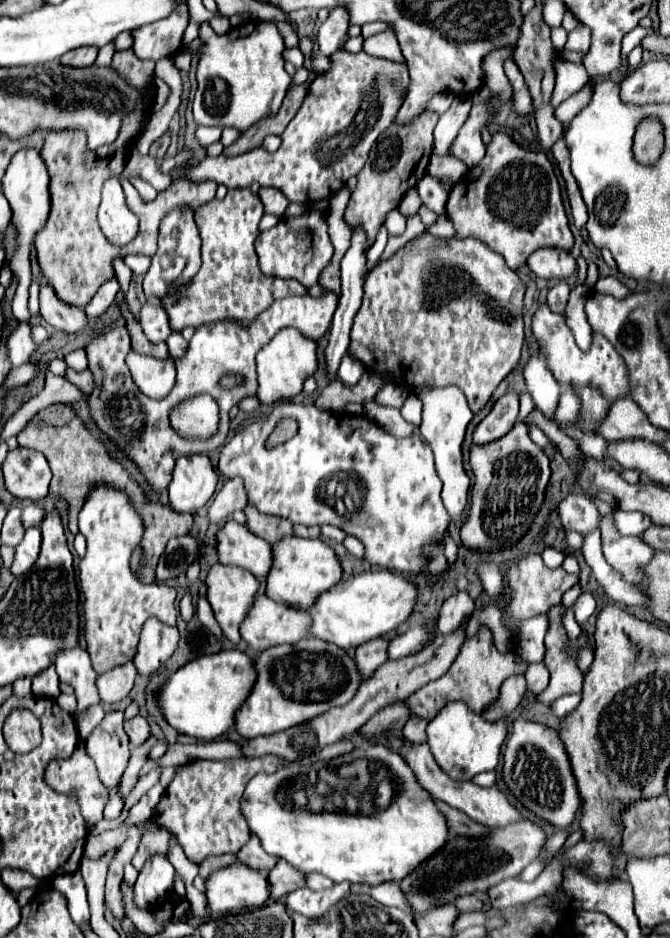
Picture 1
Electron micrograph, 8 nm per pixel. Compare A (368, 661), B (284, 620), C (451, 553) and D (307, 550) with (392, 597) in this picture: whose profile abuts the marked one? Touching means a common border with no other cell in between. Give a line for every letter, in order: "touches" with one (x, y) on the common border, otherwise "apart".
A: touches (369, 640)
B: touches (309, 624)
C: apart
D: touches (323, 591)

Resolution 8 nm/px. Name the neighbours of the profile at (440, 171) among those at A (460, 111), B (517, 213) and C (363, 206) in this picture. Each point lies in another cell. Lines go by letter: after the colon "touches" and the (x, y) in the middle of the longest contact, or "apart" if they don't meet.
A: touches (440, 155)
B: touches (462, 175)
C: touches (428, 162)

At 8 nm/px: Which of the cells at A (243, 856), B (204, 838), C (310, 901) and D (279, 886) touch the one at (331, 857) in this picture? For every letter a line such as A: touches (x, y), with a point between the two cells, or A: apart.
A: touches (263, 848)
B: touches (240, 799)
C: touches (343, 881)
D: touches (292, 865)

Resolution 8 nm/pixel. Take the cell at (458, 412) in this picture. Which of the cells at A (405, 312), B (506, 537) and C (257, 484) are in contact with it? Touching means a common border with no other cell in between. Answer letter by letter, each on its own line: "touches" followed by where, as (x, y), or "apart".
A: touches (452, 386)
B: touches (469, 495)
C: touches (436, 472)

